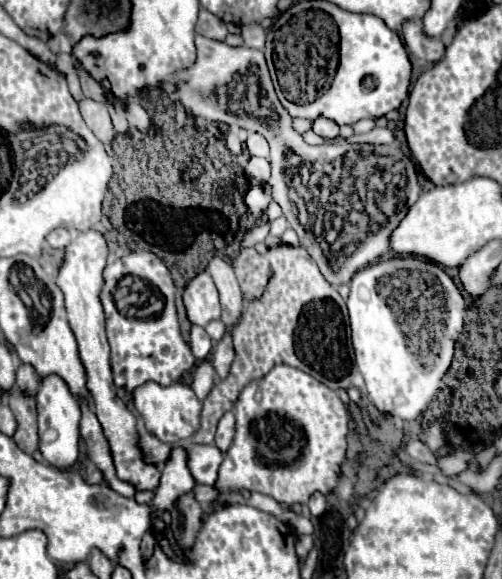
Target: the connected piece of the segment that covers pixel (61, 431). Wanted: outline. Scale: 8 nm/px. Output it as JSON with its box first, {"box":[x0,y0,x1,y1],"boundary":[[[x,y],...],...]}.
{"box":[36,375,80,469],"boundary":[[[48,375],[42,379],[42,389],[36,393],[38,407],[38,437],[40,453],[44,461],[56,469],[68,469],[78,459],[78,441],[80,441],[80,407],[78,399],[72,395],[66,381],[58,375]]]}

